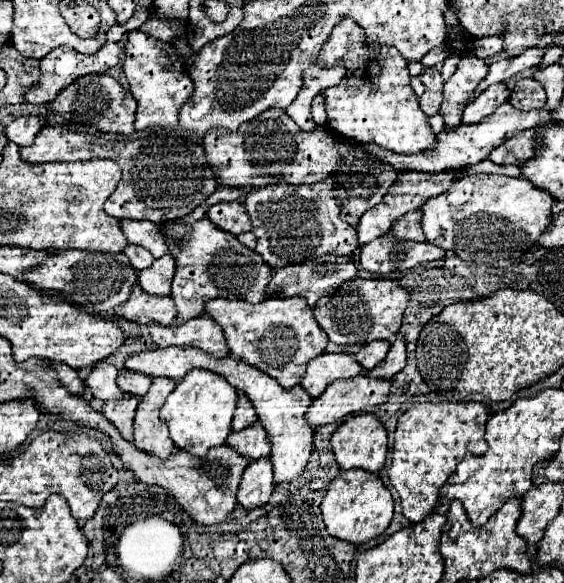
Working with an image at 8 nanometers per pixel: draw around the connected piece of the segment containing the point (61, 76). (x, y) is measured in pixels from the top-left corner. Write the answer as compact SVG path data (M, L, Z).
M107 41L103 45L103 49L99 49L97 53L91 53L91 55L83 55L83 53L77 53L75 49L71 47L57 47L53 49L51 53L47 53L47 57L41 59L41 81L35 89L27 91L27 101L29 103L35 103L35 105L41 105L41 103L47 103L47 101L53 101L55 95L67 87L71 81L75 81L77 77L81 75L87 75L87 73L105 73L107 69L115 67L121 59L121 41L119 43L111 43Z

